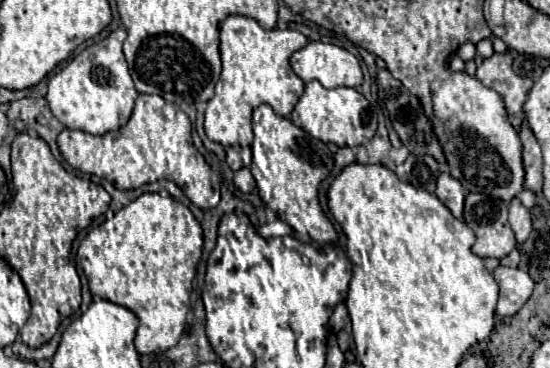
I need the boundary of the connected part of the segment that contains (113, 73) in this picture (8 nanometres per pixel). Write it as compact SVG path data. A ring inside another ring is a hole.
M118 27L110 31L108 37L88 45L80 55L76 55L62 71L58 71L48 81L46 101L52 115L68 129L80 129L90 135L104 135L116 131L132 115L134 101L138 97L128 65L122 53L122 43L126 39L126 29Z

